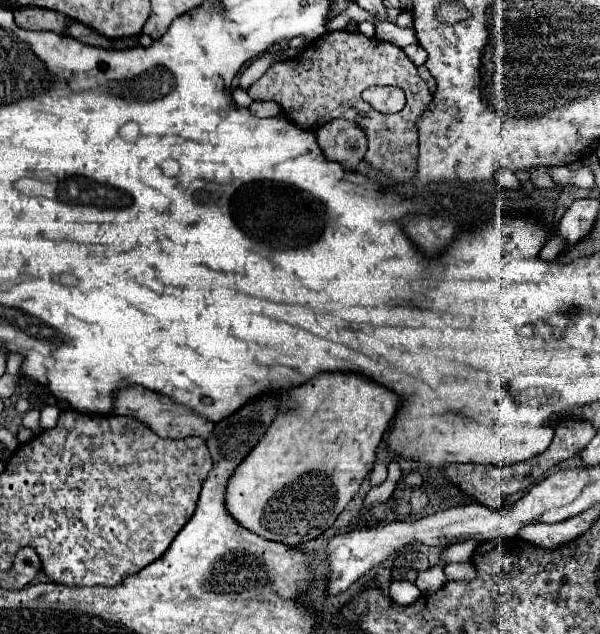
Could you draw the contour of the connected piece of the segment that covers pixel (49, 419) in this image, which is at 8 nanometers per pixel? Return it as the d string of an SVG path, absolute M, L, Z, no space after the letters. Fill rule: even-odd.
M57 405L45 407L45 409L41 411L41 429L51 429L51 427L55 427L57 417L59 417L59 407L57 407Z

